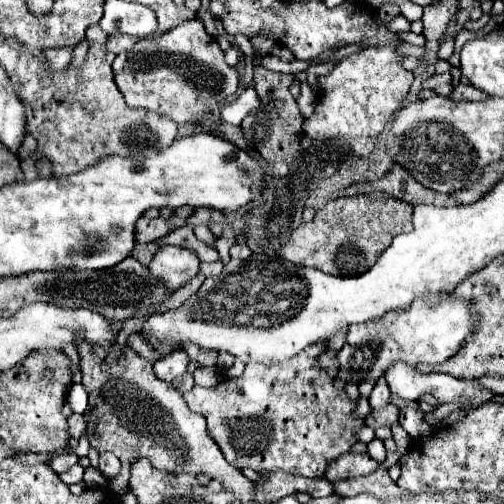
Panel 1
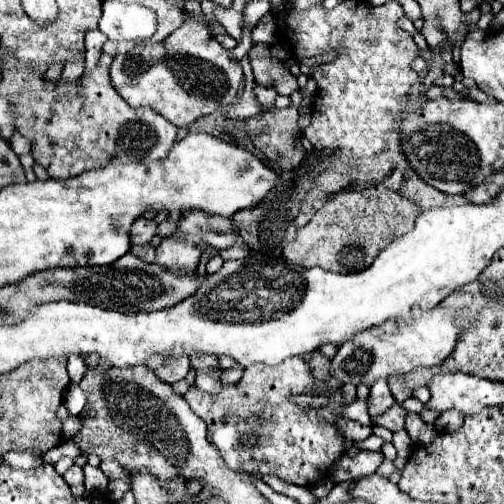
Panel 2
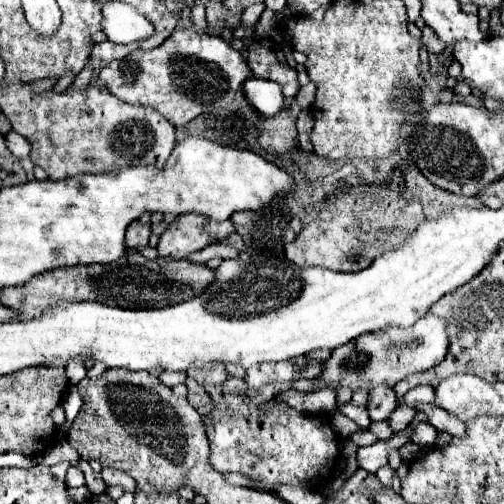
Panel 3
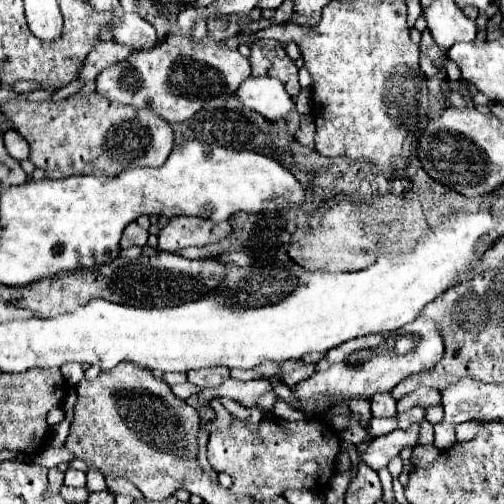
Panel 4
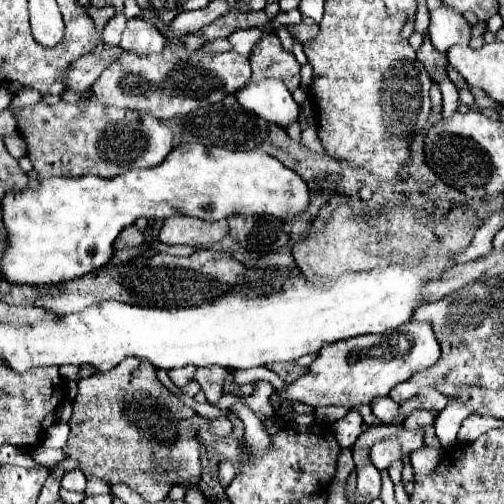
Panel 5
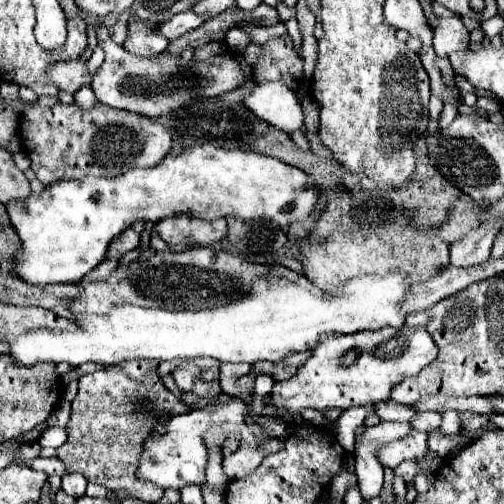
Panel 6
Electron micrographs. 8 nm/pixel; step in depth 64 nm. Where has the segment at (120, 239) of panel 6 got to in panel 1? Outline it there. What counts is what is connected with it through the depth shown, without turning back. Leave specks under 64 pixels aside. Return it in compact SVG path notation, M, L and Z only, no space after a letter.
M142 216L136 224L136 242L154 242L154 240L170 234L172 230L174 230L174 226L168 220L164 220L162 216L156 220Z

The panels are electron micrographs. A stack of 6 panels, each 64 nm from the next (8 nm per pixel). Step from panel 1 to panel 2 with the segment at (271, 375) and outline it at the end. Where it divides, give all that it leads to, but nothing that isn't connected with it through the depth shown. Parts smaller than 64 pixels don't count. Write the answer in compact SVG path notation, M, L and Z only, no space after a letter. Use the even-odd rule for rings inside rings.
M294 356L284 360L278 366L266 364L252 364L244 370L244 376L236 384L224 384L220 394L206 394L198 388L192 388L184 394L190 408L208 424L208 436L216 448L220 448L222 458L228 462L228 468L238 472L258 472L258 474L274 474L286 482L294 484L314 484L328 476L330 466L344 454L344 436L340 432L338 420L344 418L342 406L344 394L334 388L316 388L318 380L312 376L312 368L304 360L304 356ZM292 396L324 396L328 404L312 408L312 406L298 406L292 402Z

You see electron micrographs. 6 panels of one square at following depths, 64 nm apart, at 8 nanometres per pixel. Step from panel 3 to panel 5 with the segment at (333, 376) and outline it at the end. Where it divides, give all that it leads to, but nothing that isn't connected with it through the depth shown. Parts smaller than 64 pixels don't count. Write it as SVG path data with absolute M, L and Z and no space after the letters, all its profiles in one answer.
M412 320L384 336L358 336L352 340L340 340L340 344L328 344L320 350L318 358L310 364L310 372L280 394L286 402L304 402L310 406L346 406L370 404L378 396L388 396L388 392L410 378L412 374L430 368L440 358L440 344L428 322Z

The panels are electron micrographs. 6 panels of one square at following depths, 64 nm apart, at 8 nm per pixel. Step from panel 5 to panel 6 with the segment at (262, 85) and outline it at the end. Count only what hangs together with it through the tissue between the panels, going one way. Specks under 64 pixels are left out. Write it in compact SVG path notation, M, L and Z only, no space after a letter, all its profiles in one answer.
M262 82L262 84L252 86L252 88L244 94L244 106L246 106L246 108L252 106L252 112L258 118L288 134L301 129L302 124L304 124L302 106L300 106L296 94L294 94L288 86L284 86L284 84L280 84L280 82Z

